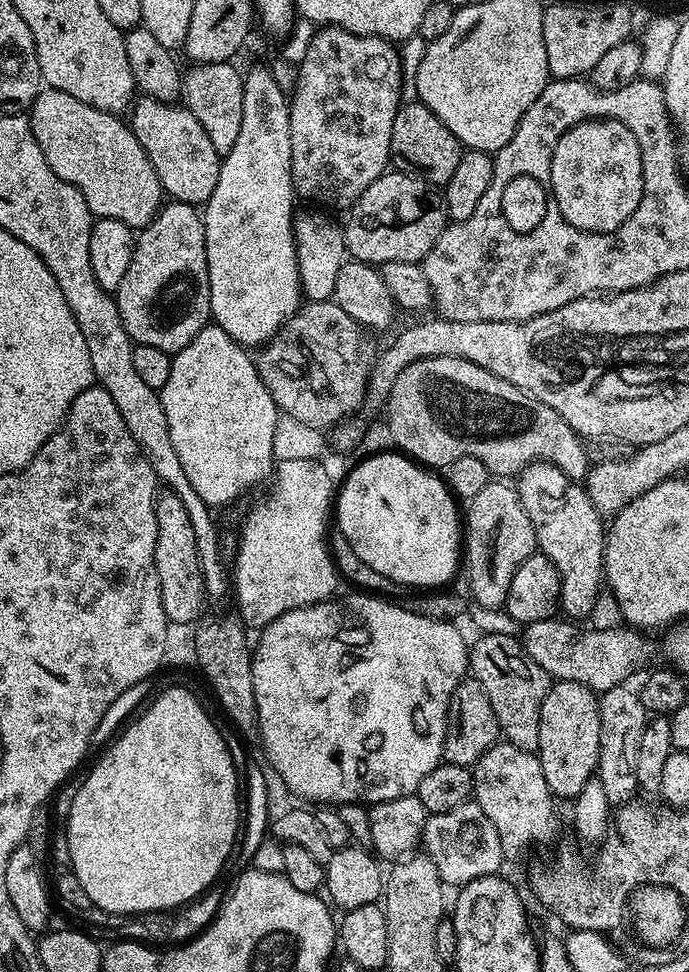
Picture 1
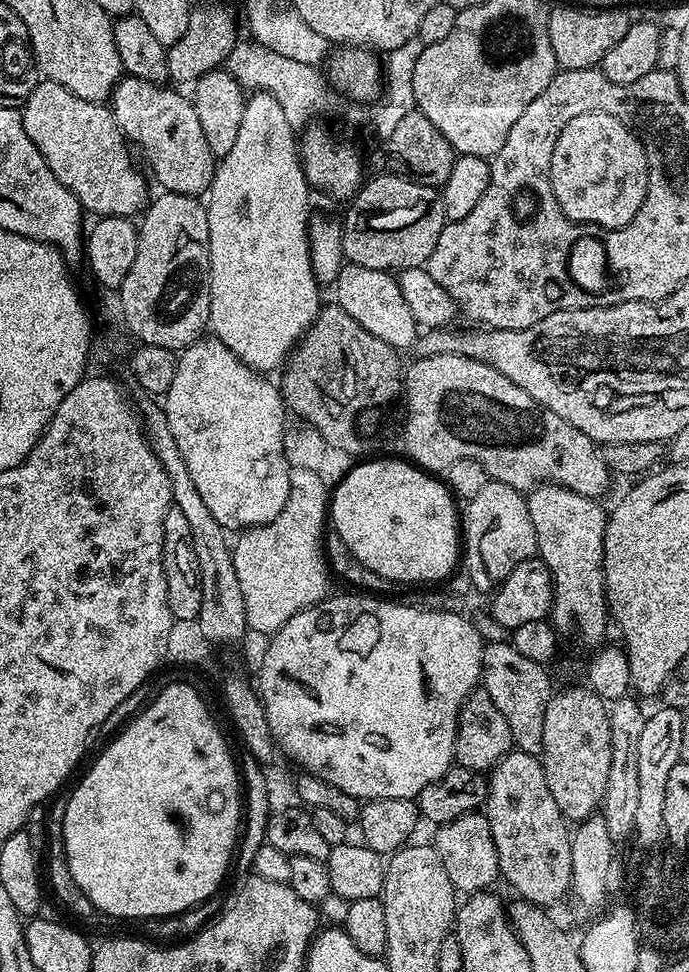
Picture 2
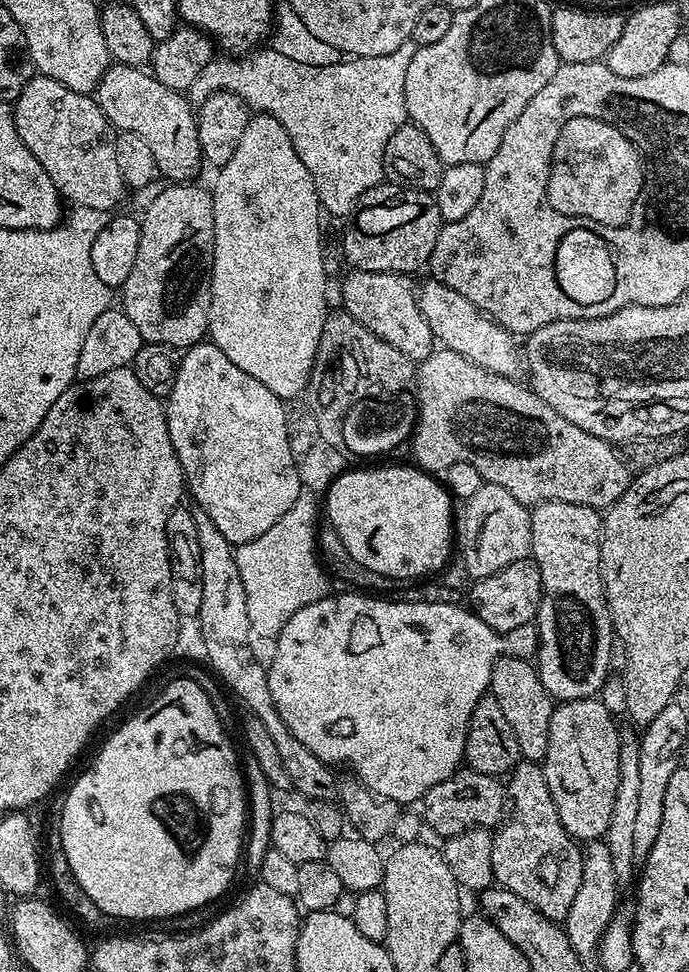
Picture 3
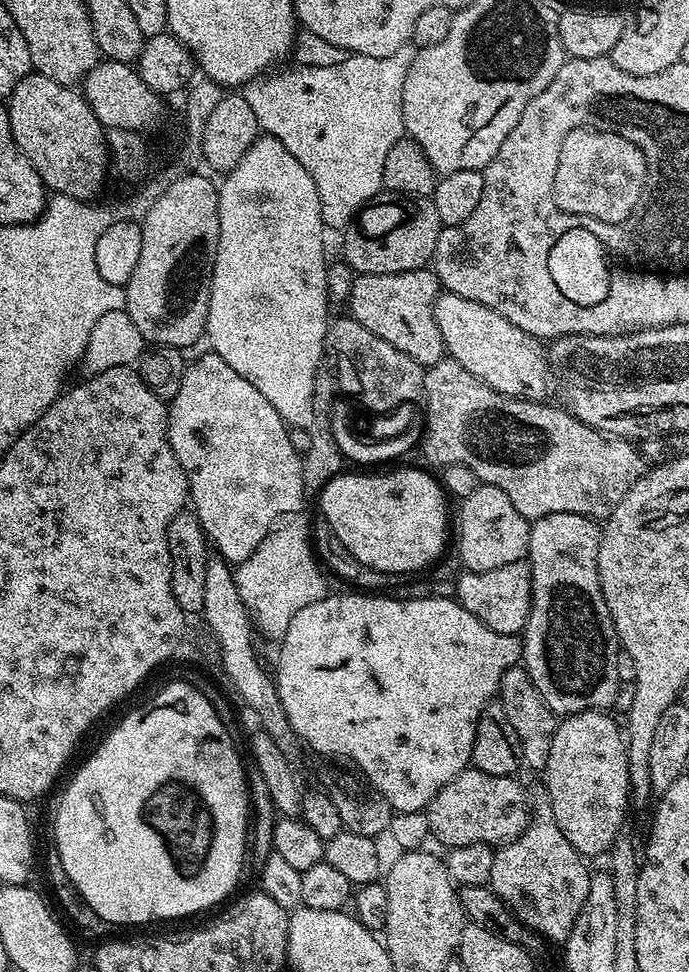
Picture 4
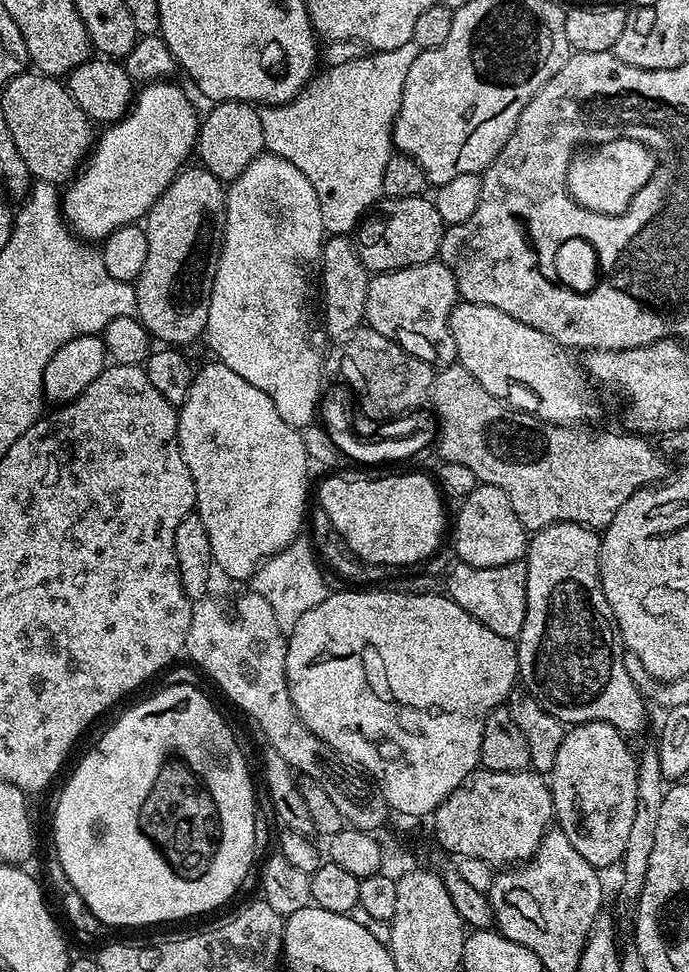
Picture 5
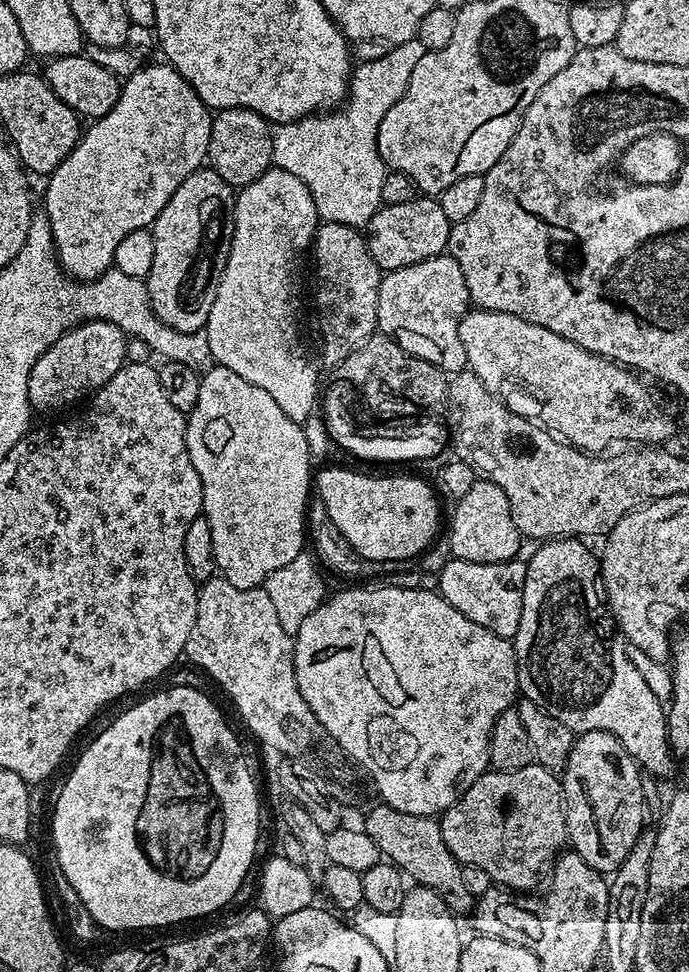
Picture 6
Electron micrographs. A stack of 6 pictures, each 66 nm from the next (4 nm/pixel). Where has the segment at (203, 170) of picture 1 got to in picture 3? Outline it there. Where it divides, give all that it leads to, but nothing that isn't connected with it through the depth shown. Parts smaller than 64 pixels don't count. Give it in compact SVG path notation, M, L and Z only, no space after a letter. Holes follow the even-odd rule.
M113 63L106 74L102 74L94 99L113 129L125 128L144 139L144 144L161 173L158 174L163 179L171 183L187 183L196 178L200 166L204 164L203 152L198 138L197 115L183 93L158 82L151 71Z

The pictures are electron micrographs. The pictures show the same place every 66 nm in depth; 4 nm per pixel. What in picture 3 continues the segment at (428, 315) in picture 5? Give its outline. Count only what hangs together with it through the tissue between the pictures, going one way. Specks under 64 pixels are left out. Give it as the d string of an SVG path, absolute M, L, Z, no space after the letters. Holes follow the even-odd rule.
M349 271L340 296L344 299L343 311L349 312L357 322L366 326L382 342L390 342L394 350L402 350L413 362L419 362L433 352L434 337L430 326L418 310L417 289L412 289L413 277L399 272L358 272Z

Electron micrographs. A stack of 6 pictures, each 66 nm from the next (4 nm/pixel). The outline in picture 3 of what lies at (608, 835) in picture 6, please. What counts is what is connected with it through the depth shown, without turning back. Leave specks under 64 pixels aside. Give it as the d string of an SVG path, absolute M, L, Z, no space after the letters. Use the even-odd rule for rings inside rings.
M596 696L577 700L562 700L550 714L550 746L546 746L546 758L542 762L546 786L550 786L550 798L554 798L554 810L562 818L562 826L577 842L603 841L610 826L610 814L614 814L614 798L618 794L618 750L621 729L616 728L617 717Z

